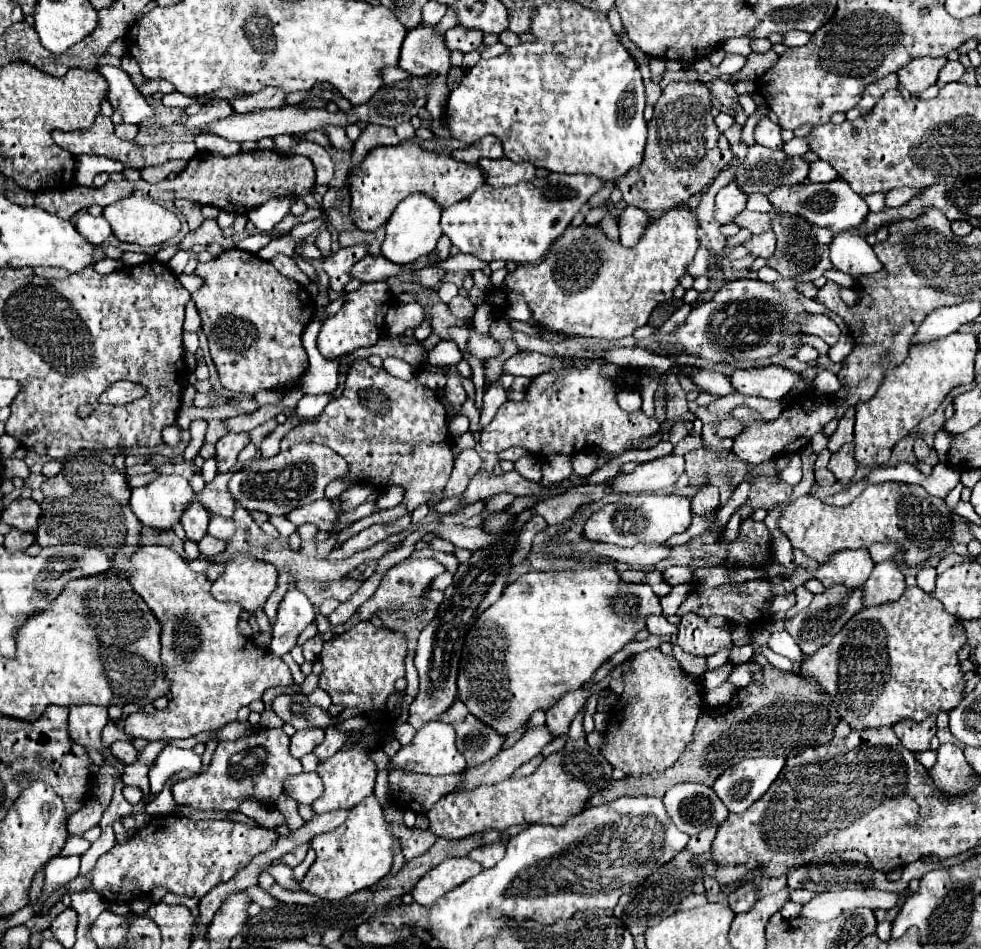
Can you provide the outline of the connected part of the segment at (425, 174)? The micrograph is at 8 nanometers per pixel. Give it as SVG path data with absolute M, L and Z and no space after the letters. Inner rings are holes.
M405 139L399 145L383 145L371 149L359 167L349 173L351 187L351 221L363 231L375 231L379 225L389 221L391 213L409 193L425 193L433 197L441 209L465 199L473 193L485 175L479 167L455 161L447 153L435 153L421 149L415 141Z

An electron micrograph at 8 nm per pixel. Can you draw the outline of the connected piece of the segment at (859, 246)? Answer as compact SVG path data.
M855 229L833 235L831 263L835 269L839 269L851 277L873 275L883 269L883 265L879 263L879 259L873 253L873 247Z

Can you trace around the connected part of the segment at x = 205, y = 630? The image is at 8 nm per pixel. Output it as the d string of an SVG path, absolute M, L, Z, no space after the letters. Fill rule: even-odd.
M143 545L137 547L137 551L131 555L129 565L133 567L133 575L129 575L127 581L131 583L133 591L143 597L157 621L161 621L161 661L165 665L165 681L169 681L171 685L171 699L163 711L157 709L153 713L131 713L125 719L127 735L145 741L175 741L193 737L201 731L217 731L227 723L233 723L237 719L237 711L249 705L251 701L261 699L269 687L294 683L289 667L281 657L269 653L269 649L265 651L253 647L249 637L237 633L242 611L240 605L229 601L217 601L209 591L211 581L205 575L191 571L181 559L181 555L177 555L169 547Z

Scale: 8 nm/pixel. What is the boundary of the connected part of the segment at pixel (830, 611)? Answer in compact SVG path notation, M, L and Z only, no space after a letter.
M831 585L823 593L815 595L811 605L803 609L799 615L791 619L777 620L766 625L766 629L773 633L774 631L787 631L795 643L801 647L805 655L813 655L819 647L827 645L837 631L857 613L863 609L863 589L845 589L845 585Z

